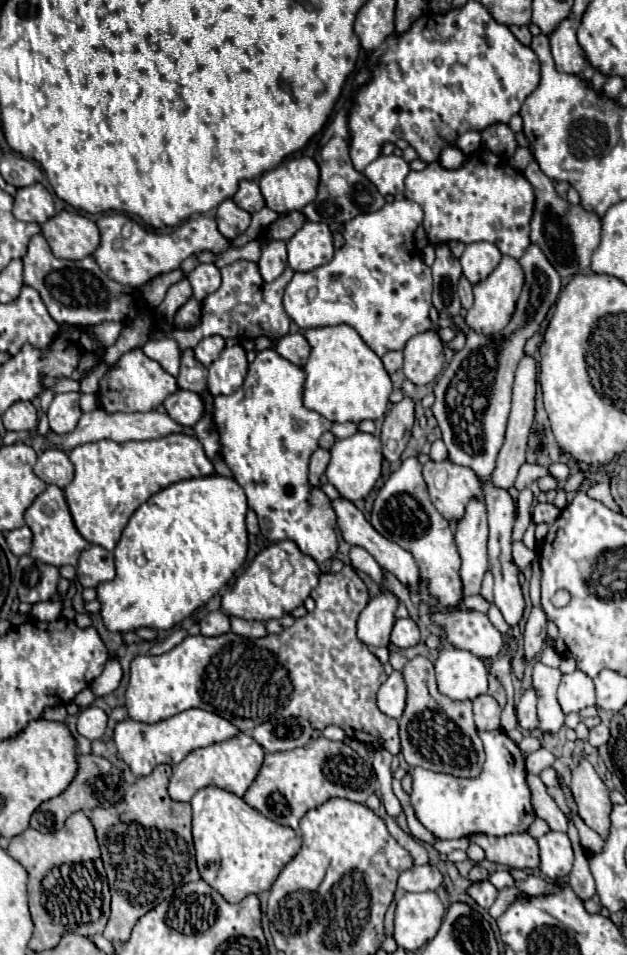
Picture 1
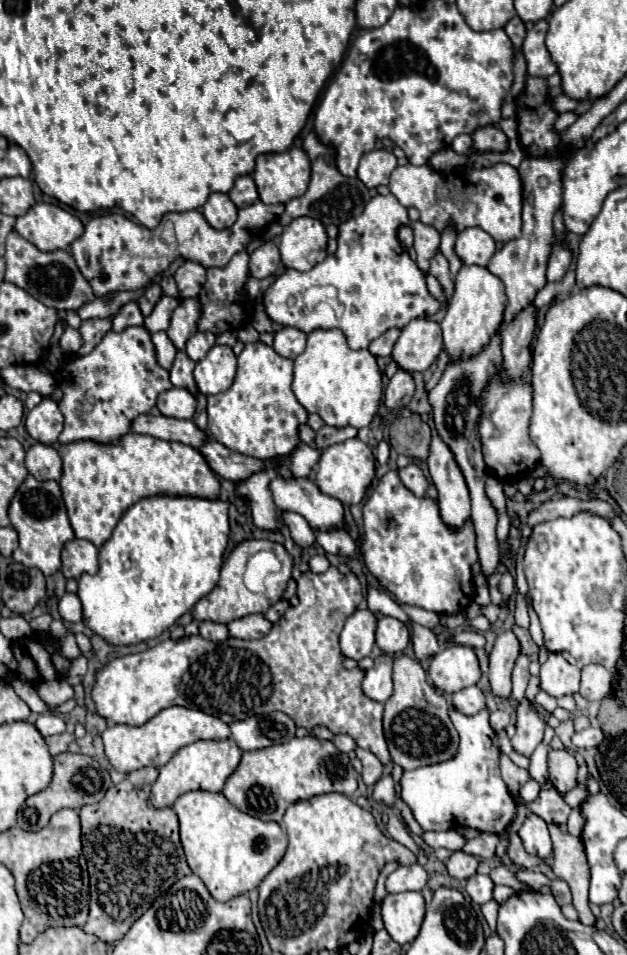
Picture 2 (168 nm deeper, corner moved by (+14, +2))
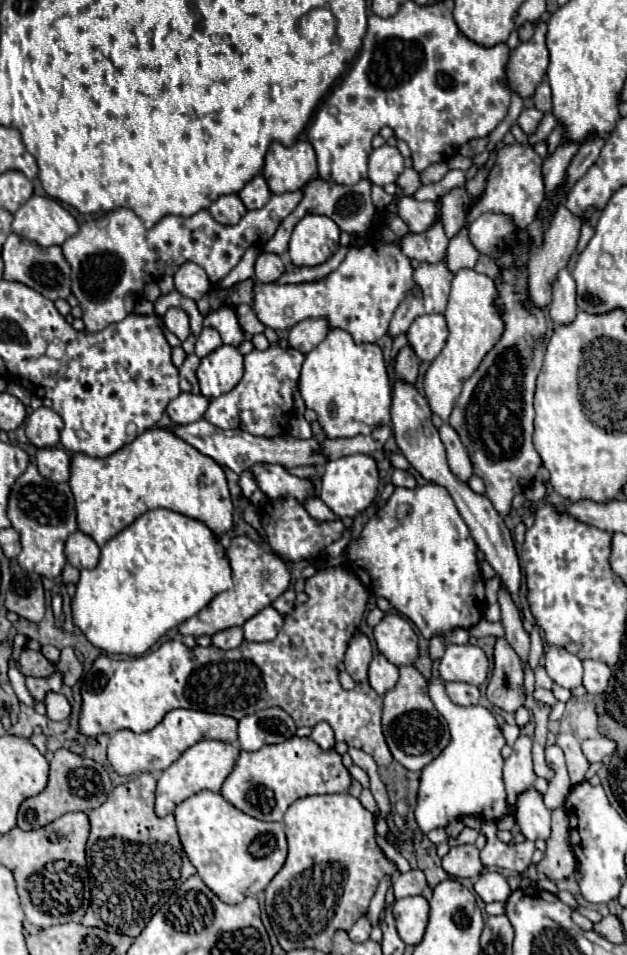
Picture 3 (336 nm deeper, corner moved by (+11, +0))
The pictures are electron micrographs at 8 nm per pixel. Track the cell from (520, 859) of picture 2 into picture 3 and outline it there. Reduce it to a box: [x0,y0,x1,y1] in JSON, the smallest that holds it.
[539,808,577,880]

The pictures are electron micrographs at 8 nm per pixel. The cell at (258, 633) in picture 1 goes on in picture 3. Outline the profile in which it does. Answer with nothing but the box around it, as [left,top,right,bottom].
[243,606,283,642]

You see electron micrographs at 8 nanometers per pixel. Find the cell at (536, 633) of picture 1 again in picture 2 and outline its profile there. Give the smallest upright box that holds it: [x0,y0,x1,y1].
[490,630,520,698]

